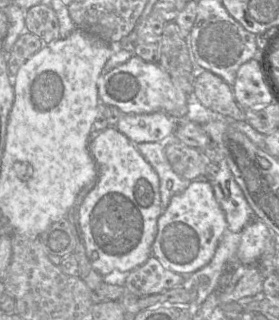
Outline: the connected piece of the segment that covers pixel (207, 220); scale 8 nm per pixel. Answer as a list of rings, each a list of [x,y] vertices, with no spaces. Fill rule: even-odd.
[[[191,181],[183,191],[174,195],[167,209],[158,218],[158,231],[152,244],[152,255],[167,269],[188,276],[207,265],[213,258],[227,221],[225,213],[217,202],[212,185],[208,181]]]

